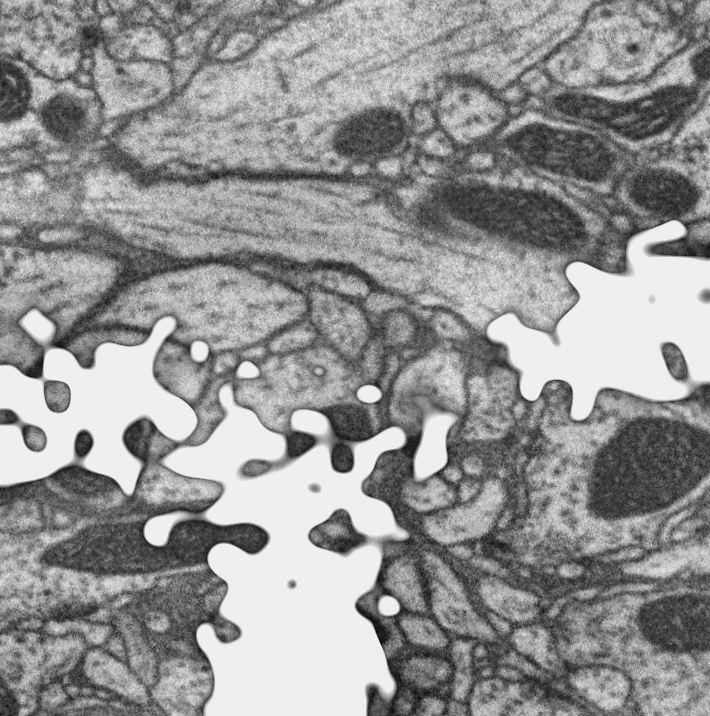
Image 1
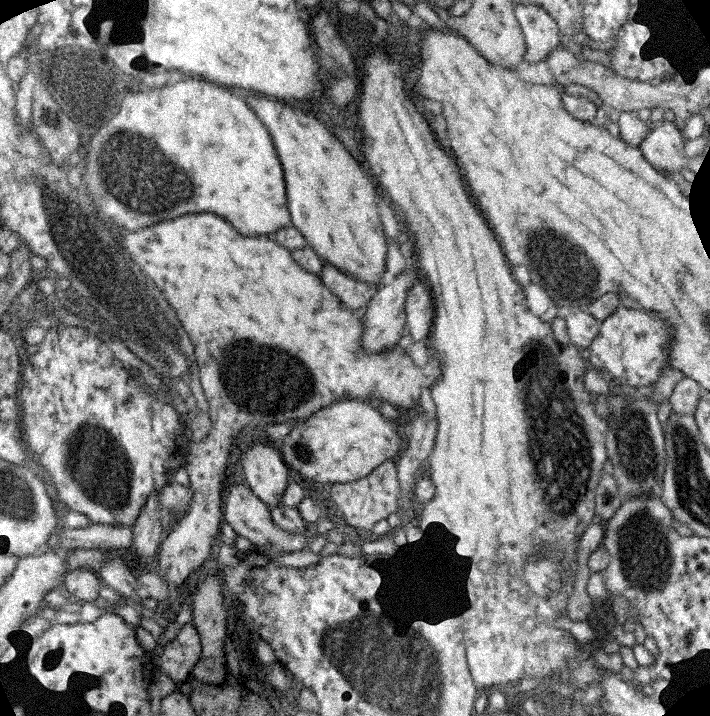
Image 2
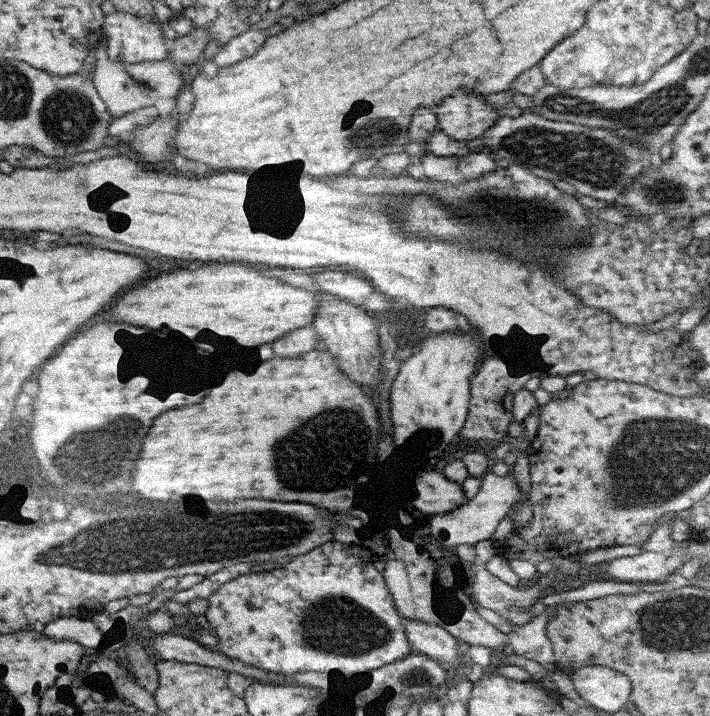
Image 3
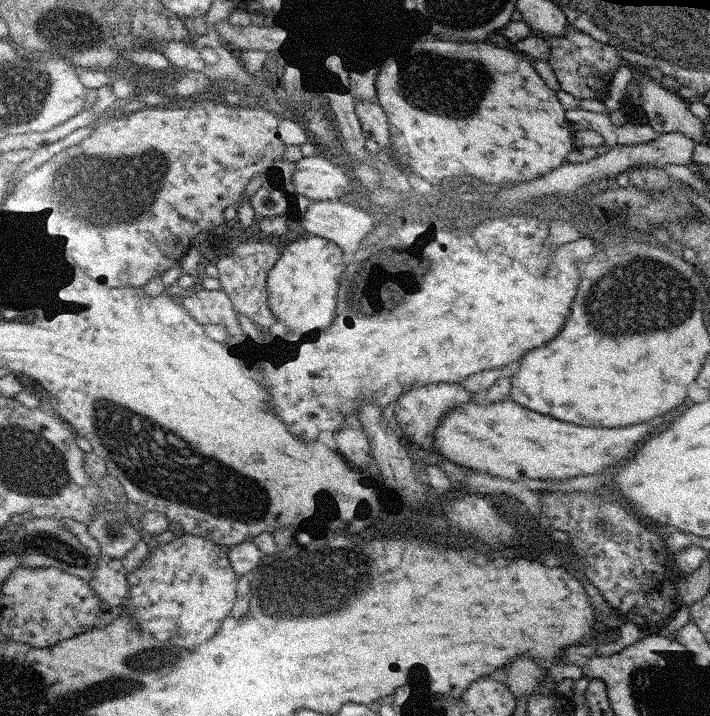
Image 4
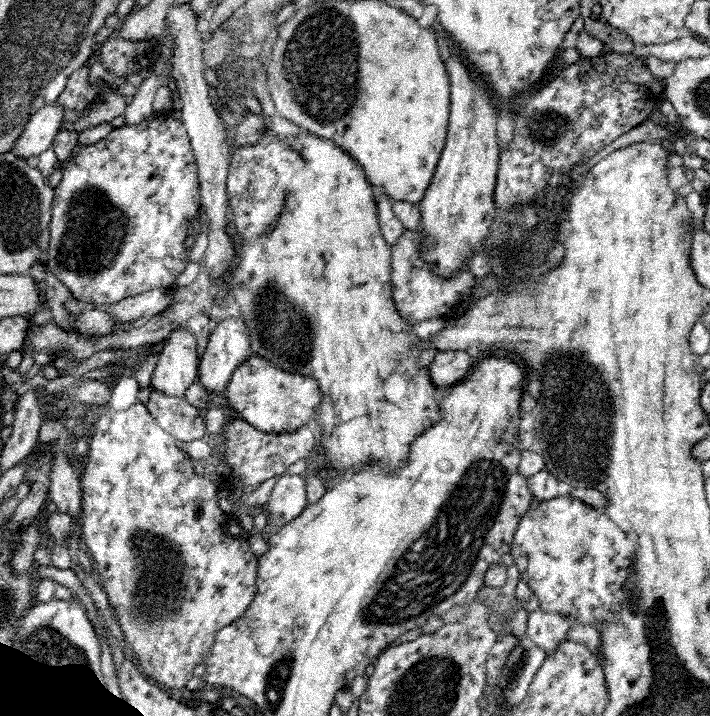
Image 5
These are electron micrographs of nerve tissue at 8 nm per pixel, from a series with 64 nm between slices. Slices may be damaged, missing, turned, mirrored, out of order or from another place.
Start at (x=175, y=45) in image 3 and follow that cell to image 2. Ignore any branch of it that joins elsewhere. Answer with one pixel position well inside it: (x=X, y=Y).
(x=623, y=95)

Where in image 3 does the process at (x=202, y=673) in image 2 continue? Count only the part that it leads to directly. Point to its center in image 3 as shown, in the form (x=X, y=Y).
(x=515, y=604)

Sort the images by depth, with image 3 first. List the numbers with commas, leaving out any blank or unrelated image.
3, 1, 2, 4, 5

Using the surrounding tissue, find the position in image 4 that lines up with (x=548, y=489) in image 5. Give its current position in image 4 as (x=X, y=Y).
(x=245, y=564)

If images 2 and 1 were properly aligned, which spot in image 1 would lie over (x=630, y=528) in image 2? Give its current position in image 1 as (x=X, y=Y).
(x=632, y=192)

